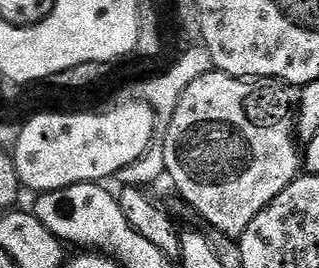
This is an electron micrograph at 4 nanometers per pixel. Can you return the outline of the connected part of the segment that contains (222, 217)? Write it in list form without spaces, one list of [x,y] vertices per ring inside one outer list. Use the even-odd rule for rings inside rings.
[[[211,71],[202,74],[202,78],[198,78],[198,82],[190,82],[190,86],[186,86],[186,90],[182,94],[182,98],[178,102],[178,106],[172,113],[168,124],[168,129],[163,129],[164,149],[162,155],[164,158],[164,172],[166,176],[172,179],[172,184],[177,188],[179,199],[183,200],[189,209],[193,208],[206,223],[209,229],[221,232],[233,238],[239,238],[244,233],[246,226],[250,226],[250,222],[254,222],[254,218],[266,206],[270,206],[270,202],[274,202],[274,198],[278,198],[278,194],[282,194],[282,190],[286,190],[286,186],[290,186],[292,181],[302,172],[302,156],[298,151],[296,135],[296,114],[298,108],[294,103],[294,92],[289,85],[279,80],[269,80],[267,78],[245,78],[242,76],[231,76],[225,72]]]

